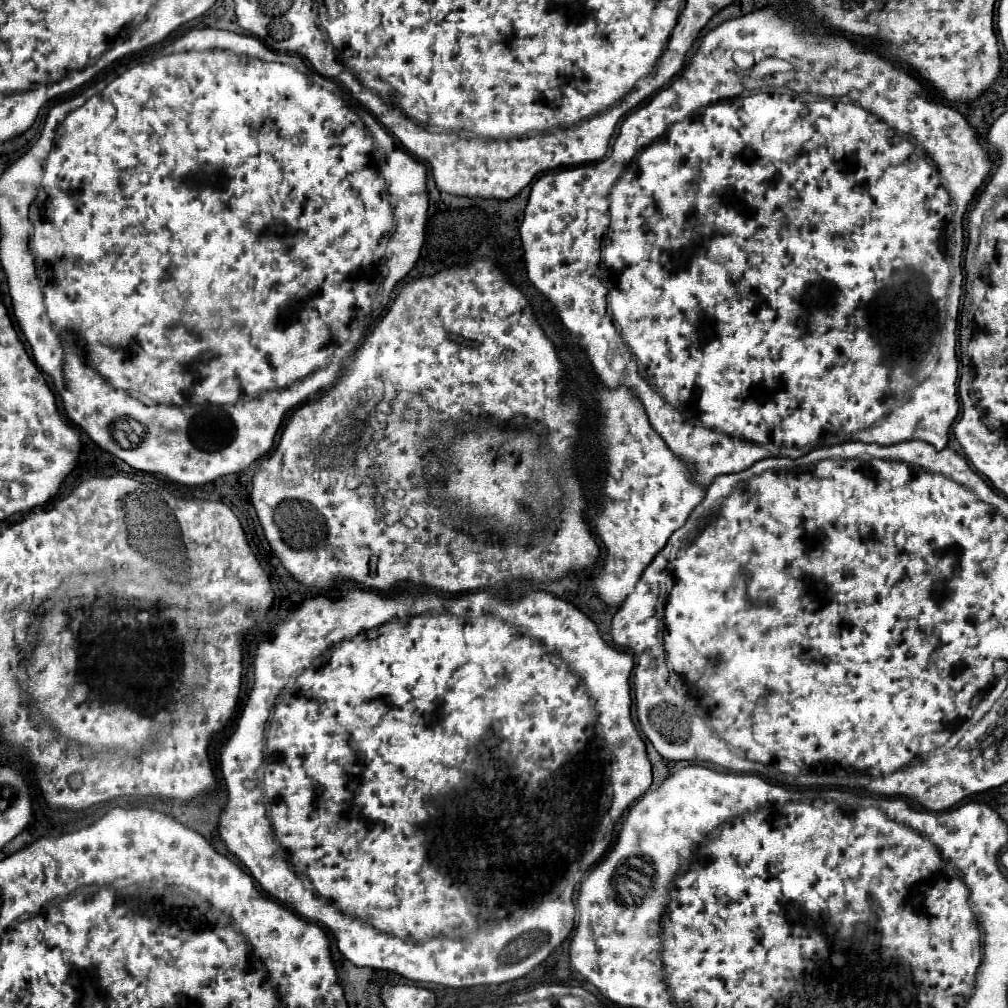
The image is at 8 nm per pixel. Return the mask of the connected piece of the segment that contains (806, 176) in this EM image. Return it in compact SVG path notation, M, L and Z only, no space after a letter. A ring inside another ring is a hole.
M789 5L789 7L765 7L765 9L761 9L761 11L753 11L753 13L747 13L747 15L743 15L743 17L737 17L737 19L731 19L731 21L725 21L725 23L721 23L721 25L719 25L719 27L715 27L715 29L711 29L711 31L709 31L709 33L707 33L707 35L705 35L705 37L703 37L703 39L701 39L701 43L699 43L699 49L697 49L697 51L695 51L695 55L693 55L693 57L691 57L691 61L689 61L689 67L687 67L687 69L685 69L685 73L683 73L683 75L681 75L681 77L679 77L679 79L675 79L675 83L671 83L671 85L669 85L669 87L667 87L667 89L665 89L665 91L659 91L659 93L657 93L657 95L655 95L655 97L653 97L653 99L651 99L651 101L649 101L649 103L647 103L647 105L643 105L643 107L639 107L639 109L635 109L635 111L631 111L631 113L629 113L629 115L627 115L627 117L625 117L625 121L623 121L623 123L621 123L621 129L619 129L619 135L617 135L617 139L615 139L615 143L613 143L613 149L611 149L611 153L609 153L609 155L607 155L607 157L605 157L605 159L601 159L601 161L597 161L597 163L587 163L587 165L577 165L577 167L569 167L569 169L559 169L559 171L551 171L551 173L545 173L545 175L541 175L541 177L539 177L539 179L537 179L537 181L535 181L535 183L533 183L533 187L531 187L531 195L529 195L529 201L527 201L527 207L525 207L525 219L523 219L523 223L521 223L521 241L523 241L523 249L525 249L525 261L527 261L527 273L529 273L529 281L531 281L531 283L533 283L533 285L535 285L535 287L537 287L537 289L539 289L539 291L541 291L541 293L543 293L543 295L545 295L545 297L547 297L547 299L549 299L549 303L551 303L551 305L553 305L553 307L555 307L555 311L557 311L557 315L559 315L559 319L561 319L561 323L563 323L563 327L565 327L565 329L567 329L567 331L569 331L569 333L571 333L571 335L573 335L573 339L575 339L575 341L577 341L577 343L579 343L579 345L581 345L581 347L583 347L583 349L585 349L585 351L587 351L587 355L589 355L589 361L591 361L591 365L593 365L593 369L595 369L595 373L597 373L597 375L599 375L599 379L601 379L601 381L603 381L603 383L605 383L605 387L607 387L607 389L617 389L617 387L629 387L629 391L633 391L633 393L635 393L635 395L637 395L637 399L639 399L639 401L641 401L641 405L643 405L643 409L645 409L645 413L647 413L647 417L649 417L649 423L651 423L651 427L653 427L653 429L655 429L655 433L657 433L657 435L661 435L661 437L663 437L663 441L665 441L665 443L667 443L667 447L669 447L669 449L671 449L671 451L673 451L673 453L675 453L675 455L677 455L677 457L679 457L679 459L681 459L681 461L685 461L685 463L691 463L691 465L695 465L695 469L693 469L693 475L691 475L691 479L693 479L693 481L695 481L695 483L697 483L697 485L701 485L701 487L705 487L705 483L711 483L711 481L713 481L713 479L715 479L715 477L717 477L717 475L725 475L725 473L737 473L737 471L743 471L743 469L747 469L747 467L751 467L751 465L753 465L753 463L755 463L755 461L761 461L761 459L765 459L765 457L767 457L767 455L769 455L769 453L767 453L767 449L763 449L763 447L759 447L759 445L761 445L761 443L775 443L775 445L777 445L777 447L795 447L795 449L781 449L781 451L779 451L779 455L783 455L783 457L791 457L791 459L797 459L797 457L801 457L801 455L805 455L805 453L809 453L809 451L811 451L811 450L812 450L812 449L813 449L813 448L816 448L816 447L821 447L821 442L822 442L822 443L823 443L823 444L824 444L824 446L831 446L831 445L828 445L828 444L827 444L827 443L826 443L826 437L827 437L827 435L834 435L834 436L837 436L837 437L839 437L839 439L837 439L837 443L838 443L838 444L839 444L839 443L843 443L843 442L845 442L845 441L861 441L861 443L877 443L877 445L895 445L895 443L901 443L901 441L911 441L911 439L921 439L921 441L925 441L925 443L929 443L929 445L933 445L933 447L935 447L935 449L937 449L937 451L941 451L941 449L945 449L945 447L947 447L947 435L949 435L949 427L951 427L951 423L953 423L953 421L955 421L955 418L956 418L956 417L957 417L957 413L959 413L959 401L957 401L957 378L958 378L958 375L959 375L959 373L958 373L958 367L959 367L959 363L958 363L958 359L957 359L957 355L956 355L956 326L957 326L957 318L958 318L958 315L959 315L959 310L960 310L960 309L959 309L959 307L958 307L958 306L960 306L960 304L961 304L961 301L960 301L960 298L961 298L961 297L962 297L962 294L961 294L961 293L963 293L963 287L962 287L962 286L963 286L963 279L964 279L964 277L963 277L963 267L962 267L962 255L963 255L963 251L964 251L964 248L965 248L965 233L964 233L964 230L963 230L963 229L962 229L962 221L963 221L963 215L965 215L965 211L967 211L967 209L969 209L969 203L971 203L971 201L973 201L973 197L975 197L975 193L977 193L977 191L979 191L979 187L981 187L981 185L983 185L983 181L985 181L985 179L987 179L987 175L989 175L989 173L991 173L991 165L993 165L993 161L991 161L991 155L989 155L989 151L987 151L987 149L985 149L985 147L983 147L983 145L981 145L981 143L979 143L979 139L977 139L977 129L975 129L975 127L973 127L973 125L971 125L971 123L969 123L969 121L967 121L967 119L965 119L965 117L963 117L963 115L961 115L961 113L959 113L959 111L955 111L955 109L951 109L951 107L949 107L949 105L946 105L946 104L943 104L943 103L941 103L941 101L937 101L937 99L933 99L933 98L934 98L934 97L932 97L932 96L931 96L931 95L930 95L930 92L929 92L929 91L927 91L927 89L926 89L926 87L925 87L925 86L924 86L924 85L923 85L923 83L922 83L922 81L921 81L921 82L920 82L920 81L919 81L919 79L918 79L918 78L915 78L915 77L913 77L913 75L911 75L911 73L909 73L909 72L908 72L908 71L907 71L907 70L906 70L906 69L904 69L904 68L902 68L902 67L901 67L901 66L899 66L899 65L897 65L897 64L895 64L895 63L893 63L893 62L894 62L894 61L892 61L892 60L890 60L890 59L888 59L888 58L886 58L886 57L884 57L884 56L881 56L881 55L879 55L879 53L878 53L878 50L877 50L877 48L875 48L875 47L872 47L872 48L870 48L870 47L869 47L869 46L867 46L867 45L866 45L866 44L859 44L859 43L853 43L853 41L849 41L849 39L847 39L847 37L843 37L843 35L841 35L841 34L836 34L836 33L832 33L832 32L825 32L825 31L824 31L824 32L820 32L820 33L819 33L819 34L816 34L816 35L815 35L815 33L813 33L813 32L811 32L811 29L809 29L809 28L807 28L807 26L805 26L805 25L804 25L804 24L803 24L803 23L800 23L800 22L799 22L799 11L800 11L800 8L799 8L799 7L798 7L798 6L796 6L796 5ZM737 49L743 49L743 51L747 51L747 53L751 53L751 55L753 55L753 59L755 59L755 65L753 65L753 67L751 67L751 69L739 69L739 67L733 67L733 59L731 59L731 55L733 55L733 51L737 51ZM709 205L719 205L719 207L723 207L723 209L725 209L725 211L731 211L731 213L721 213L721 215L719 215L719 217L717 217L717 221L719 221L719 223L721 223L721 227L719 227L719 229L717 229L717 233L709 233L709 231L713 231L713 225L711 225L711 223L703 223L703 217L705 217L705 213L707 213L707 207L709 207ZM945 226L950 226L950 227L955 227L955 226L956 226L956 229L958 229L958 236L959 236L959 232L960 232L960 236L961 236L961 237L959 237L959 239L957 239L957 245L950 245L950 241L948 241L948 240L949 240L949 239L946 239L946 240L945 240L945 233L946 233L946 232L947 232L947 231L949 231L949 230L948 230L948 229L953 229L953 228L946 228L946 229L945 229ZM817 303L825 303L825 305L827 305L827 309L817 309ZM923 364L934 364L934 365L935 365L935 366L934 366L934 367L933 367L933 370L932 370L932 372L931 372L931 373L930 373L930 375L928 375L928 377L927 377L927 378L926 378L926 379L925 379L925 380L924 380L924 381L923 381L923 382L921 382L921 383L920 383L920 384L918 384L918 385L917 385L917 386L916 386L916 387L914 387L914 388L913 388L913 389L910 389L910 390L909 390L909 391L907 391L907 392L906 392L906 393L905 393L905 394L904 394L904 395L903 395L903 397L902 397L902 398L901 398L901 405L900 405L900 406L899 406L899 408L898 408L898 406L896 406L896 404L895 404L895 403L894 403L894 402L893 402L893 401L895 401L895 400L896 400L896 396L890 396L890 397L887 397L887 395L885 395L885 373L913 373L913 375L917 375L917 371L919 371L919 369L921 369L921 365L923 365Z

